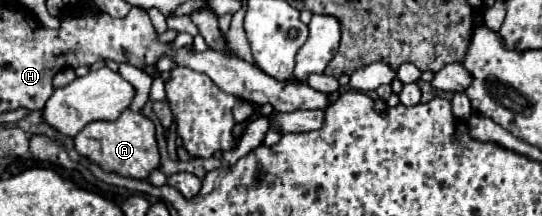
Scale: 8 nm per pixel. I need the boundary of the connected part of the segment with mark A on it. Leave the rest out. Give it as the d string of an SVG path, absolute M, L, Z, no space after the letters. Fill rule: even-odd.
M125 110L115 122L91 122L75 136L75 150L81 156L91 158L105 172L117 172L119 176L145 180L159 168L159 146L155 138L155 124L141 112Z

